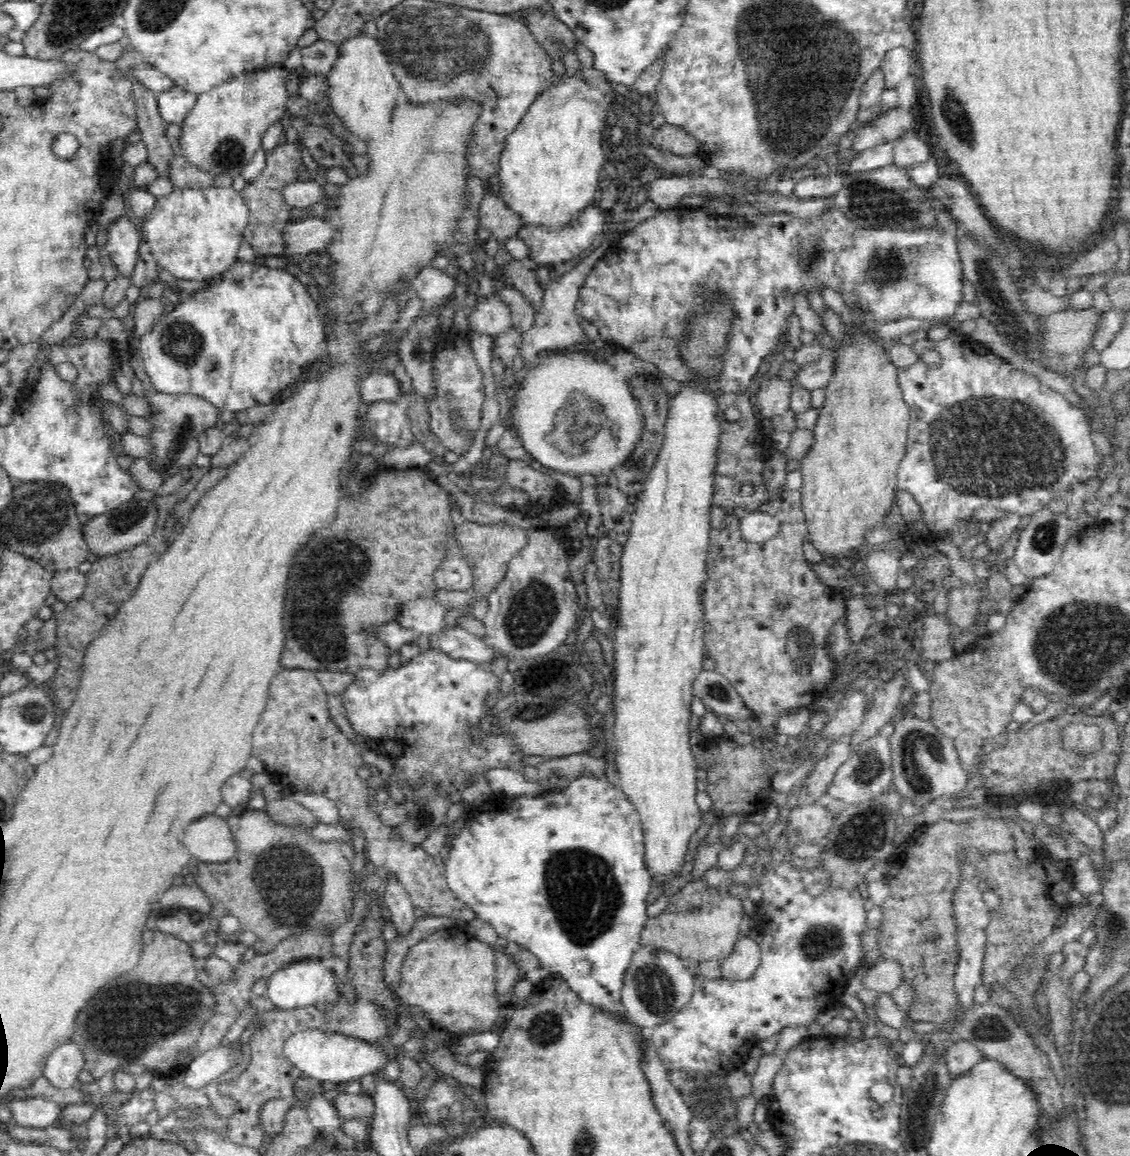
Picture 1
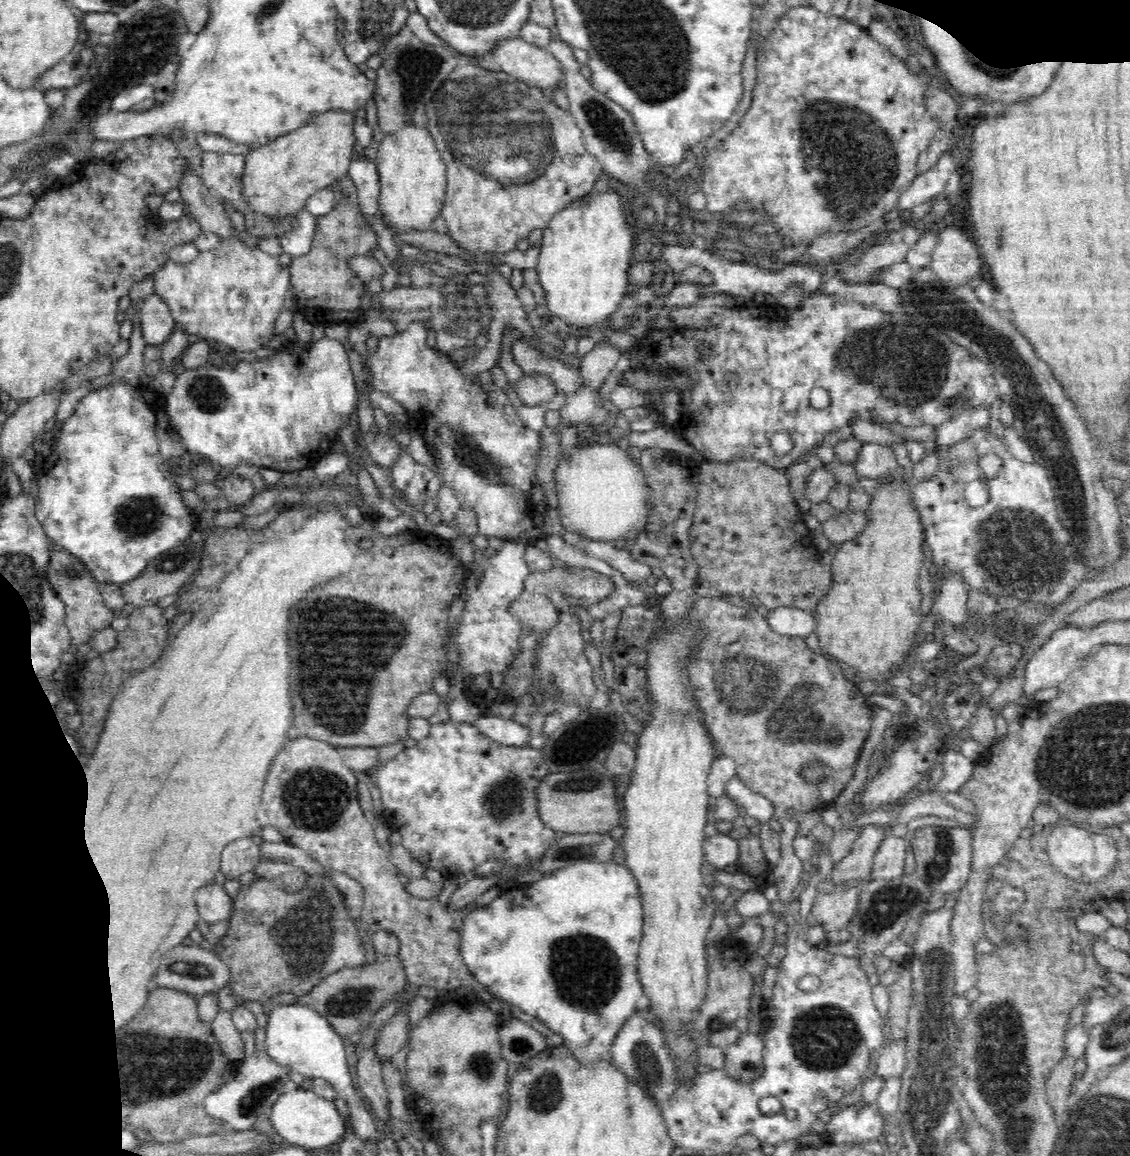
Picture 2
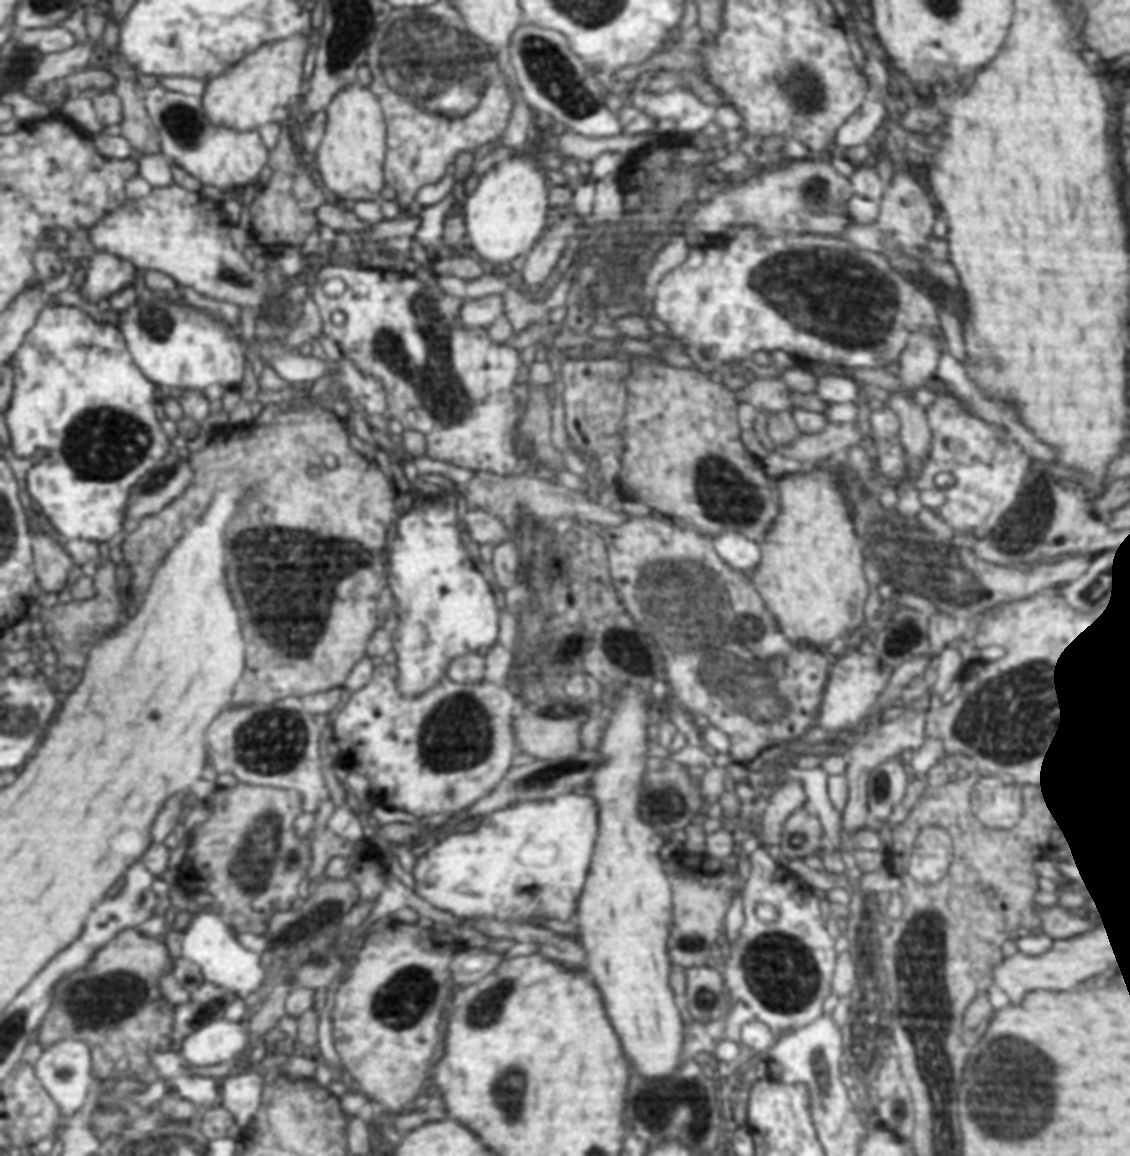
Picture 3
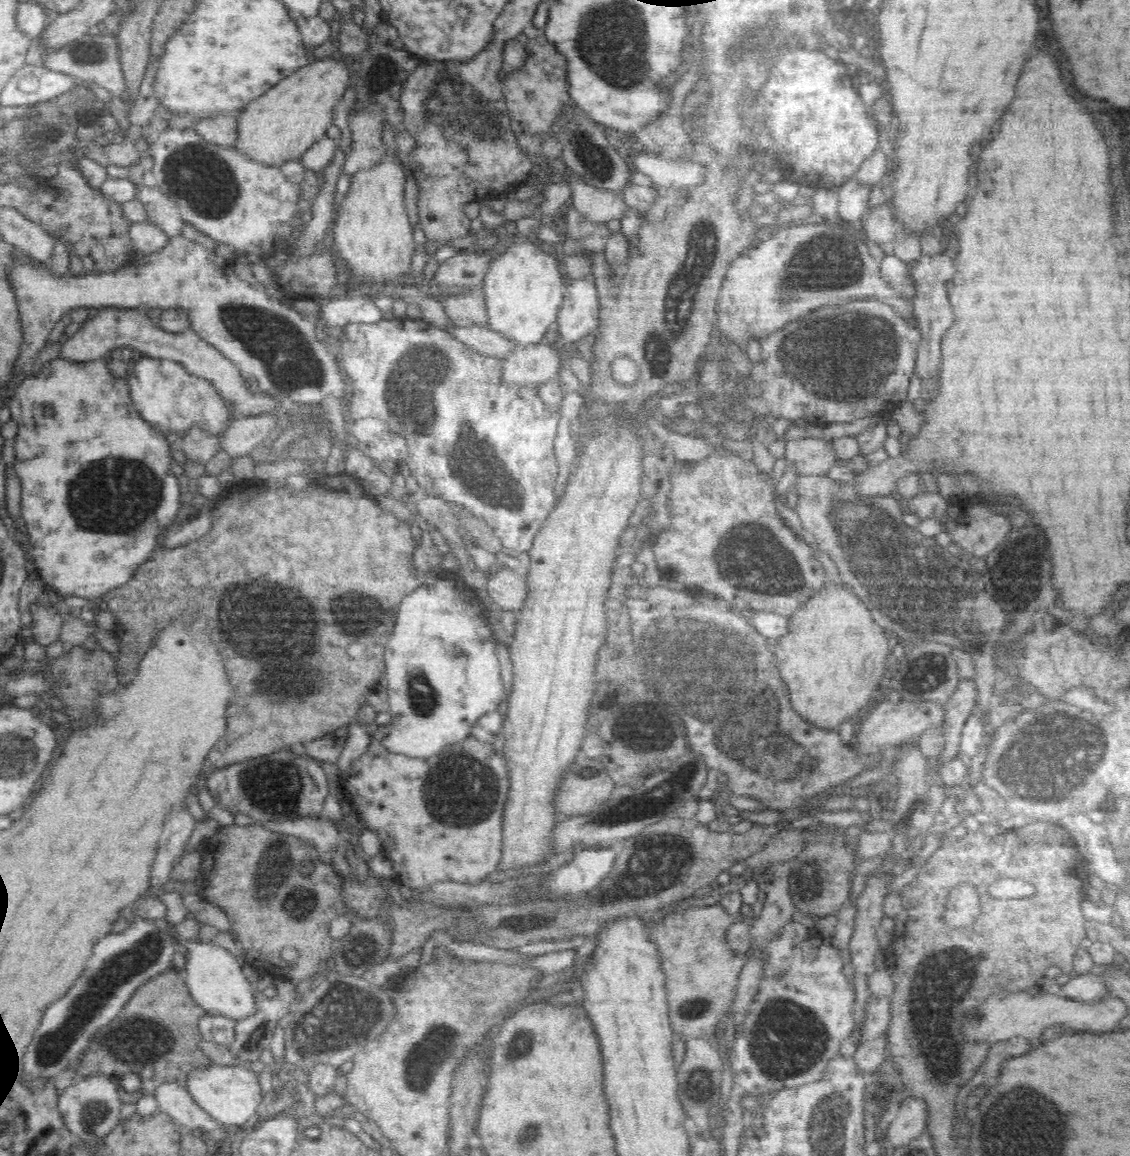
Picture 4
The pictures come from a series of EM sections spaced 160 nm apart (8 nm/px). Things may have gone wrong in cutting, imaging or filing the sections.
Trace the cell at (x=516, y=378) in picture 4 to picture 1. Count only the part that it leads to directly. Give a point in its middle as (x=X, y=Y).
(x=491, y=316)

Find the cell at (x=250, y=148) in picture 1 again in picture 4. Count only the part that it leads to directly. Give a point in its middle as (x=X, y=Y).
(x=281, y=127)

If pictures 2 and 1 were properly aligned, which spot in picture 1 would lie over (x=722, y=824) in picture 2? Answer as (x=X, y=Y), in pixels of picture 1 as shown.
(x=712, y=732)

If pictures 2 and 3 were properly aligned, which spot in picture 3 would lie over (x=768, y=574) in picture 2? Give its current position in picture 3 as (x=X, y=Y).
(x=696, y=495)

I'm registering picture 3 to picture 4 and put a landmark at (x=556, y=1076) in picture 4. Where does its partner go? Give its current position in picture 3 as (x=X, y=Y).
(x=550, y=1006)

